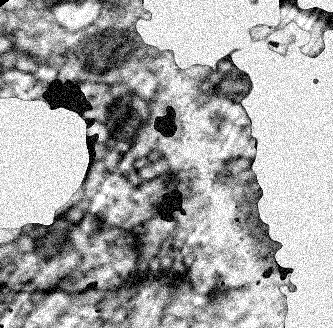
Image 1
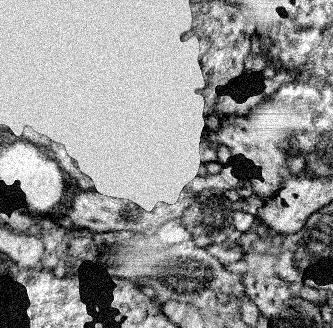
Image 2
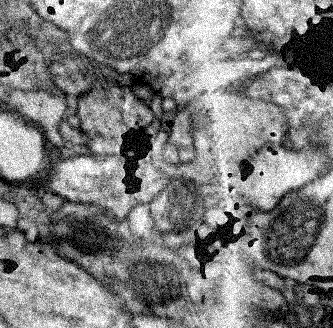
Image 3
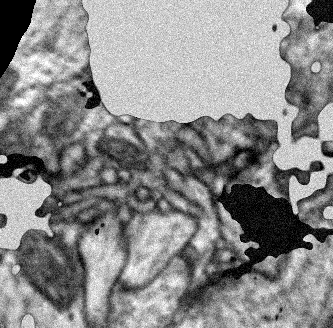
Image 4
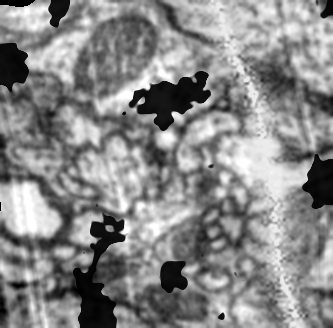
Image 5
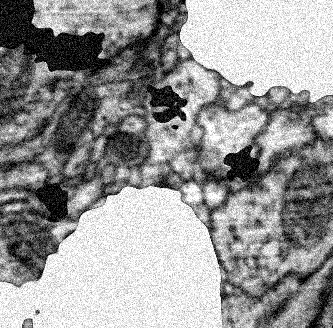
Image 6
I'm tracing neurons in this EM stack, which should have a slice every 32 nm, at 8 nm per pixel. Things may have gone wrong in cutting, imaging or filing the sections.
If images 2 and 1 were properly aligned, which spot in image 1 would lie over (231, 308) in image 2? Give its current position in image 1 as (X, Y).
(41, 55)

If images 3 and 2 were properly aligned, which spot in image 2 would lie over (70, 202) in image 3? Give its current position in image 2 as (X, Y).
(97, 233)

